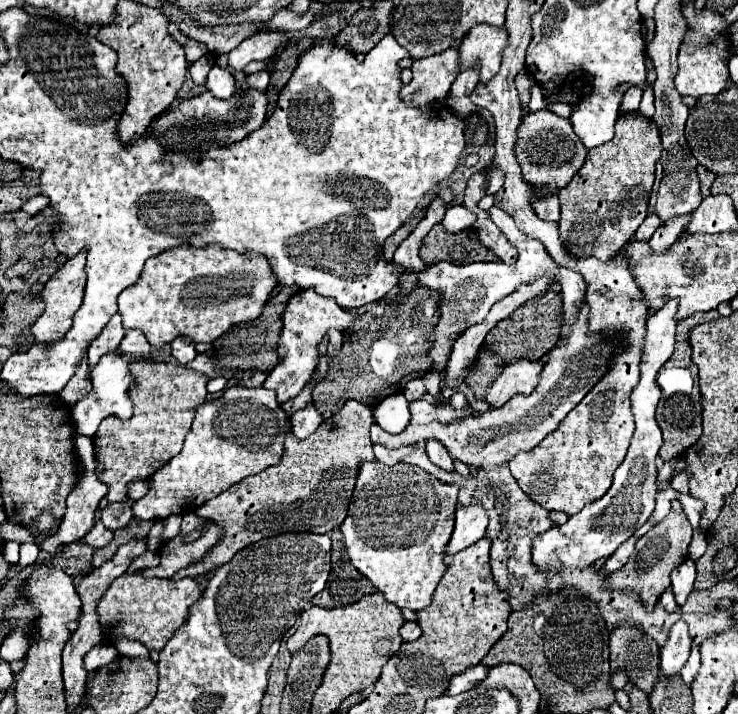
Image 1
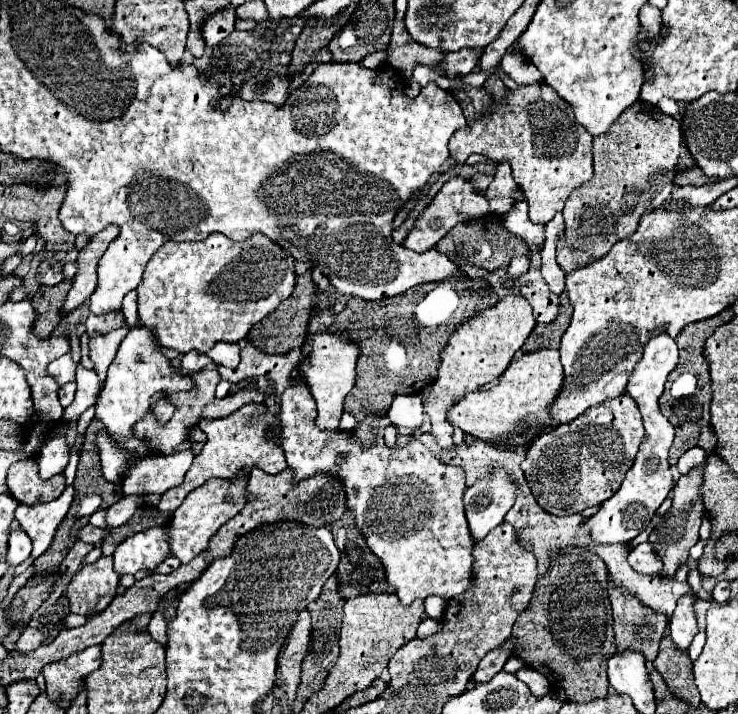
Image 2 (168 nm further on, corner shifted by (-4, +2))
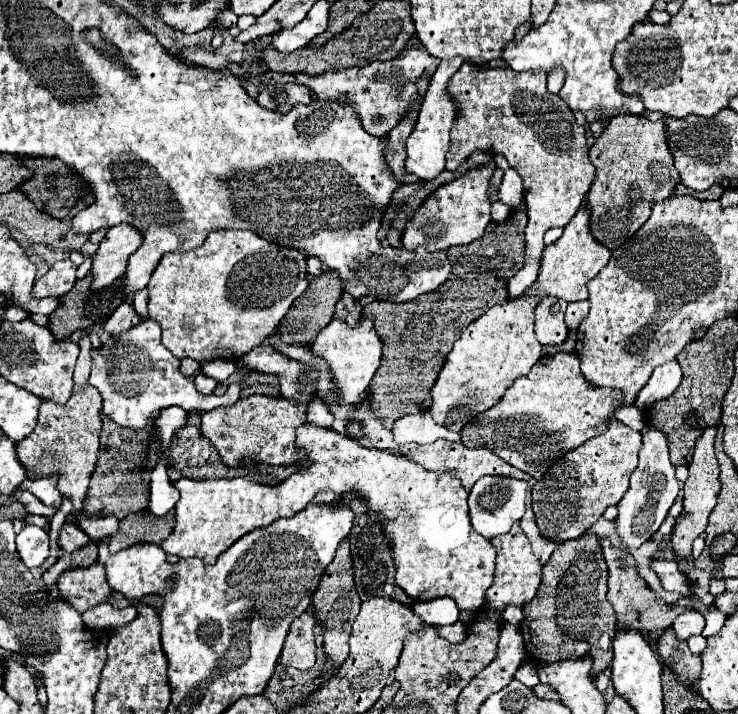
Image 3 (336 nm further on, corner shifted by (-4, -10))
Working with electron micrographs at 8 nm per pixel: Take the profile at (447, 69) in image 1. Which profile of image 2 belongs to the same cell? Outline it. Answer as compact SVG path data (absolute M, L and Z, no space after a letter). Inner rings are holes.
M457 50L457 52L447 52L445 62L441 64L441 68L449 74L449 76L465 76L469 72L473 72L473 68L477 68L481 58L479 50Z

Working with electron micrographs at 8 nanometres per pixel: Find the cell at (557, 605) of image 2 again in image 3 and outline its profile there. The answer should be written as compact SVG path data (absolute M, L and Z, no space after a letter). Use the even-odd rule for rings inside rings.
M593 534L581 536L577 540L563 542L543 566L541 586L535 598L523 606L523 620L519 624L523 638L527 640L527 654L539 654L539 662L553 664L563 660L577 660L591 656L591 676L597 678L613 660L613 636L615 636L615 612L607 600L607 564L601 554L601 544Z

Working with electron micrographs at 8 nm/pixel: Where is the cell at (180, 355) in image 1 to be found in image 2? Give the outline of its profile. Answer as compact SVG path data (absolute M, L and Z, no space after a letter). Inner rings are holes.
M187 352L187 354L183 354L183 358L181 358L181 370L183 370L185 374L201 372L201 370L205 370L209 364L211 364L211 358L205 356L205 354L199 354L199 352Z

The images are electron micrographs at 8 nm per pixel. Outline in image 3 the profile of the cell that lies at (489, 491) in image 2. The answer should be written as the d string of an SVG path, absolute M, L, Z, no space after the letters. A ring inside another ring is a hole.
M505 476L479 478L469 492L469 514L471 514L471 524L475 532L479 532L487 540L509 532L509 528L515 522L519 522L525 512L525 492L527 492L525 480L513 480Z

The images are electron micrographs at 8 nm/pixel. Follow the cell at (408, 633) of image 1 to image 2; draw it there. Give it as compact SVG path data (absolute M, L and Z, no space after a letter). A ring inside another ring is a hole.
M427 618L421 622L419 630L417 630L417 638L427 638L435 632L439 632L443 628L443 620L433 620L433 618Z

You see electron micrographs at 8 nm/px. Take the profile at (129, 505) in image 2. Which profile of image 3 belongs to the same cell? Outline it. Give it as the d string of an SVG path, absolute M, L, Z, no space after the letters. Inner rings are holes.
M83 336L79 340L79 348L81 348L81 354L75 366L75 376L73 376L75 388L73 388L71 400L67 400L65 404L55 404L49 400L41 402L37 428L25 440L21 440L21 444L17 444L17 456L27 470L27 476L33 480L41 476L49 476L49 474L59 474L59 492L73 500L73 510L77 514L81 530L93 540L103 540L103 538L111 538L113 534L117 534L119 520L115 516L103 516L103 518L81 516L81 504L83 504L89 478L93 474L97 452L99 452L101 394L97 392L97 388L87 384L89 370L93 364L89 336Z

